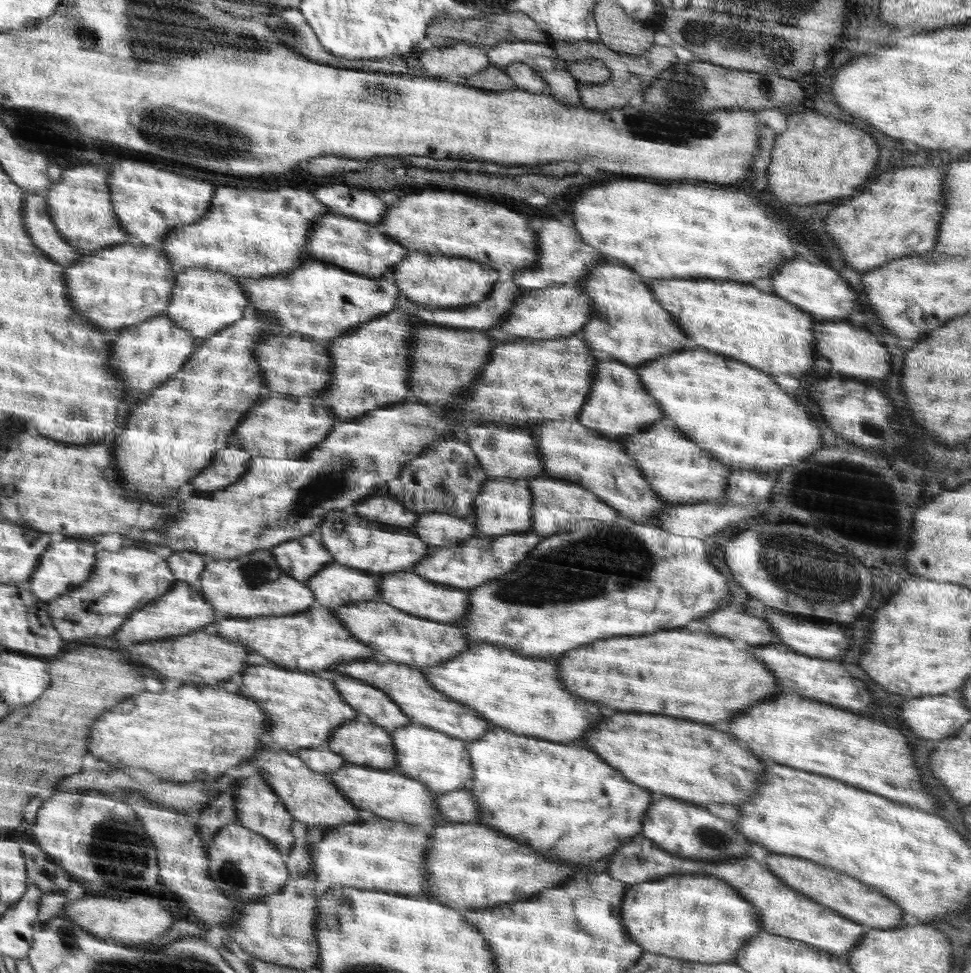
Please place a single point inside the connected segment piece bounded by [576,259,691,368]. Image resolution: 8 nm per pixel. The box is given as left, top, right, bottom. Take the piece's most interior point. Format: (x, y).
(630, 326)

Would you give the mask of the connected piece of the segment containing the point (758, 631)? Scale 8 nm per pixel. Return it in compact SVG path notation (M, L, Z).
M734 602L734 608L718 610L718 614L710 614L710 618L702 618L712 634L722 634L726 638L740 638L742 644L752 646L780 643L780 639L772 632L769 624L762 618L748 616L740 610L740 604Z

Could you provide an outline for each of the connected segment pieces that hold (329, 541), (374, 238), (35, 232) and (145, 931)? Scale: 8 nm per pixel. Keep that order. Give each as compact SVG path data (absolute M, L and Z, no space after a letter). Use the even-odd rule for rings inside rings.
M368 521L367 523L370 529L370 540L366 548L351 544L351 540L345 531L336 538L332 532L332 522L322 522L319 525L321 543L330 552L336 563L380 575L402 573L412 570L416 564L420 564L433 548L408 527L388 525L376 521Z
M333 212L322 217L313 226L306 251L313 260L330 263L370 277L380 277L389 270L394 270L394 266L400 264L410 254L407 247L402 246L392 235L381 230L377 224Z
M28 192L24 208L24 221L36 247L40 247L54 262L61 262L62 266L69 267L76 259L84 255L84 252L70 246L59 235L56 227L52 224L43 193Z
M86 896L68 901L64 906L64 915L69 916L72 923L85 927L90 934L98 938L114 938L114 941L126 942L126 944L140 944L146 947L148 940L160 938L172 924L172 916L168 916L154 898L148 896L136 896L136 898L96 898Z

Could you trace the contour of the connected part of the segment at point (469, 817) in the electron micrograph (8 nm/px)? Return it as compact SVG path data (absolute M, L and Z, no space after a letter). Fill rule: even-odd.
M465 788L441 793L438 805L445 823L479 822L479 804Z

